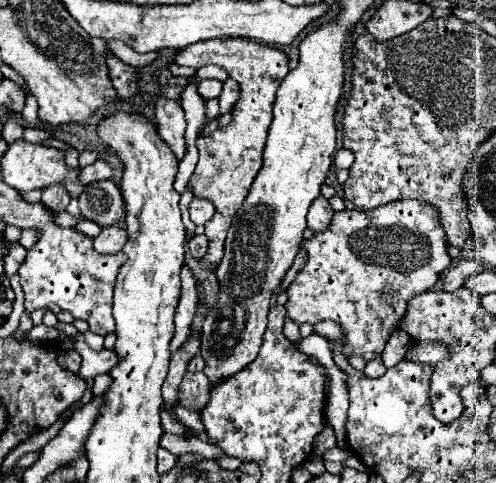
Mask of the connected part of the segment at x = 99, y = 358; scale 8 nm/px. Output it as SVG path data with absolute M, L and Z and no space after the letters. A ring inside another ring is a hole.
M58 321L56 329L76 339L74 349L82 355L82 367L80 367L80 371L78 371L78 375L80 375L82 379L94 379L96 375L108 373L112 367L118 365L120 357L118 357L116 351L110 351L110 349L102 349L100 353L92 351L92 349L86 345L82 333L78 333L72 323L62 323L62 321Z

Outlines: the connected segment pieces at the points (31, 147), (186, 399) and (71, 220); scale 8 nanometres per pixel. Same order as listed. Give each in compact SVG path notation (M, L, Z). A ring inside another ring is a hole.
M24 139L12 141L8 145L8 151L2 157L2 179L10 187L18 189L20 193L30 191L30 189L42 189L52 183L64 183L72 197L78 197L84 189L84 185L78 181L78 171L70 171L66 167L62 149L54 149L54 147L46 147L46 145L38 145L38 143L28 143Z
M186 371L180 387L180 405L194 411L194 407L206 407L208 401L210 401L210 383L206 383L206 375Z
M55 212L56 215L56 224L62 227L75 227L80 221L84 220L82 215L73 216L68 212Z

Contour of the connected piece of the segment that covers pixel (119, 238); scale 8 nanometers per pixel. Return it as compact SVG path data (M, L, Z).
M110 225L110 227L104 227L102 233L94 239L94 249L98 253L110 255L110 253L122 251L124 243L126 243L126 229L118 225Z

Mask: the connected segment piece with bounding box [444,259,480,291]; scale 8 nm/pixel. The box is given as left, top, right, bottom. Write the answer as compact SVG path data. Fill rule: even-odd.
M464 259L460 261L456 267L452 267L444 279L444 291L456 291L460 289L460 285L474 275L480 269L480 263L476 259Z

